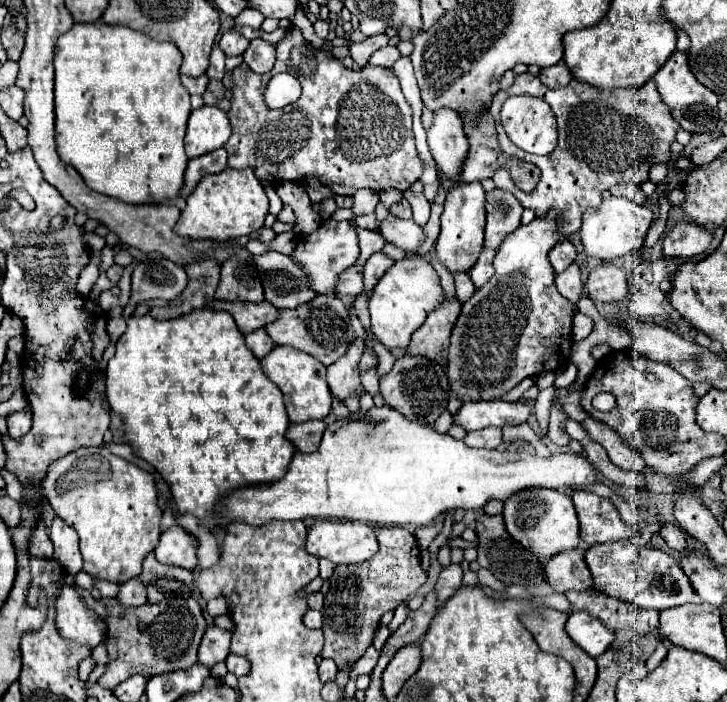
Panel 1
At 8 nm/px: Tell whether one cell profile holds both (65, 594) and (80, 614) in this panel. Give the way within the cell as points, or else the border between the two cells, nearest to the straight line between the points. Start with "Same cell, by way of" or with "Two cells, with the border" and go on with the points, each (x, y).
Same cell, by way of (69, 606)

